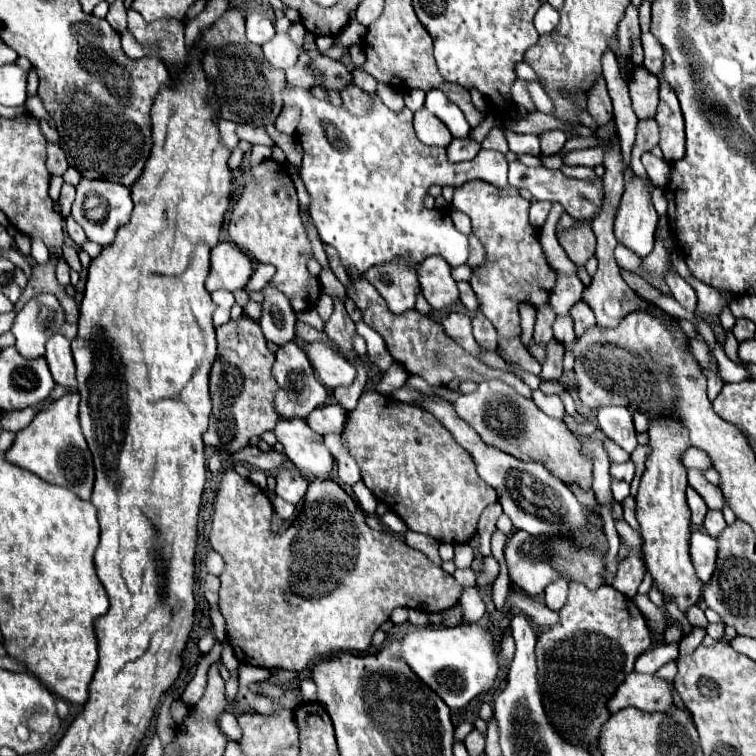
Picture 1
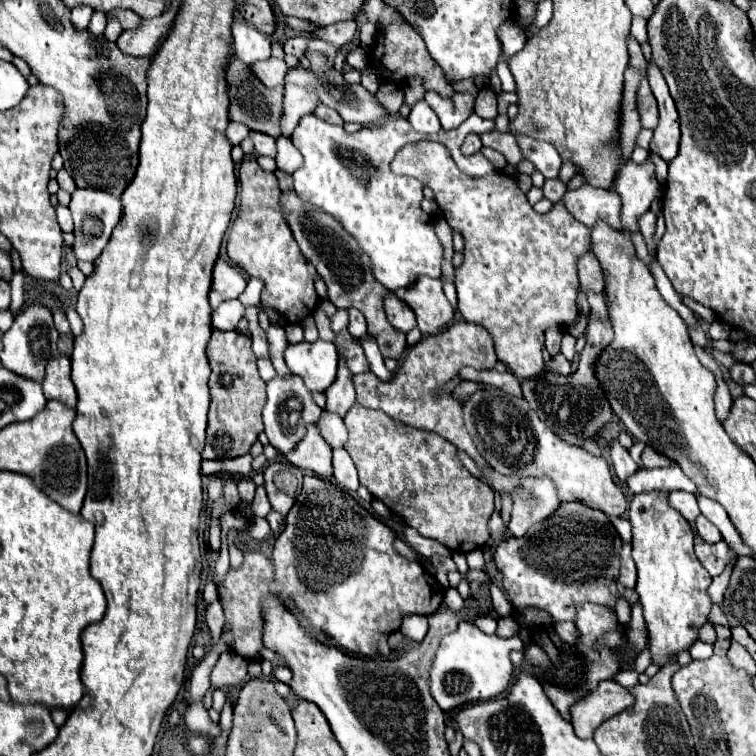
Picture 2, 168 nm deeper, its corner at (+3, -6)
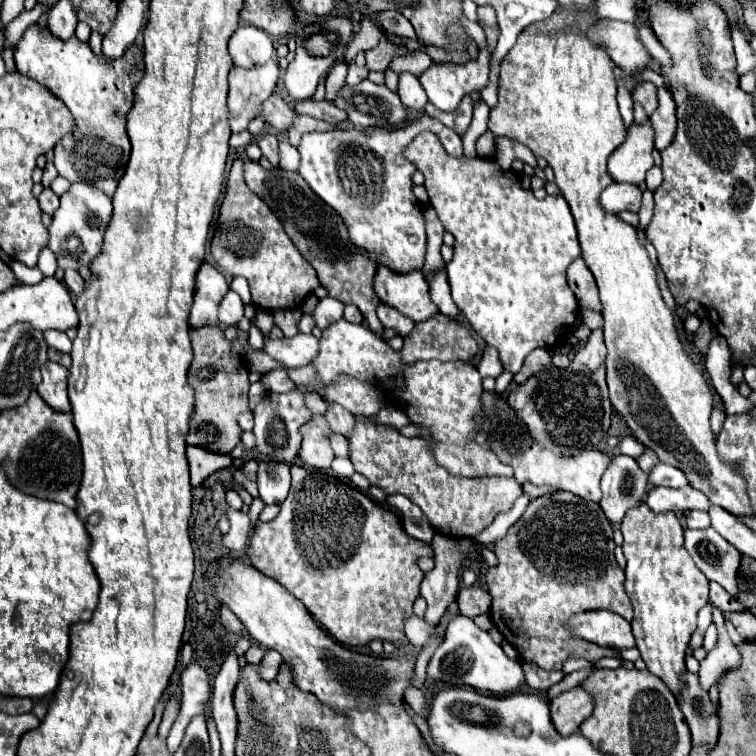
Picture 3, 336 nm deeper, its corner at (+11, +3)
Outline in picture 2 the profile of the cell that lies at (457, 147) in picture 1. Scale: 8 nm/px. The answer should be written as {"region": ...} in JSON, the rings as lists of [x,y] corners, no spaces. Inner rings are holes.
{"region":[[[468,134],[468,136],[466,136],[466,140],[464,140],[464,144],[462,144],[462,154],[470,156],[470,154],[478,152],[480,148],[482,148],[480,136],[478,136],[478,134]]]}

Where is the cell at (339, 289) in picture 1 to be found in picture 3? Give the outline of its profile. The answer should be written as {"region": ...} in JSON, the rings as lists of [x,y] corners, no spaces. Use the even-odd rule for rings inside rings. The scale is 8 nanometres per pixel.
{"region":[[[324,297],[318,301],[318,305],[312,311],[312,317],[316,321],[316,327],[326,329],[328,325],[342,319],[342,311],[344,311],[344,303],[340,303],[338,299],[332,297]]]}

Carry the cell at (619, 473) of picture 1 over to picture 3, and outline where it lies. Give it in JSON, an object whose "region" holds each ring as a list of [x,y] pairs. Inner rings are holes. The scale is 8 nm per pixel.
{"region":[[[660,461],[648,473],[648,485],[650,487],[658,487],[658,485],[664,485],[664,487],[684,487],[684,485],[688,485],[688,479],[684,477],[684,473],[680,469]]]}

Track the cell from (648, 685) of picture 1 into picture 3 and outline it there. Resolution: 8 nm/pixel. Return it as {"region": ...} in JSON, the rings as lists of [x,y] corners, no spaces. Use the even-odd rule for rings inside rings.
{"region":[[[580,685],[560,693],[550,701],[552,723],[562,735],[576,733],[582,721],[592,715],[592,711],[594,711],[594,697]]]}

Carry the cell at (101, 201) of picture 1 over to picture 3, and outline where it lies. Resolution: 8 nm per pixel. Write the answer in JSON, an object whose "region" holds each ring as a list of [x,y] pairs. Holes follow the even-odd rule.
{"region":[[[82,181],[72,183],[70,189],[60,197],[60,207],[56,209],[56,215],[52,217],[52,225],[48,229],[50,231],[48,247],[56,253],[58,267],[78,269],[82,265],[90,265],[90,261],[100,253],[102,237],[110,217],[112,201],[108,195],[104,195],[104,191]]]}

